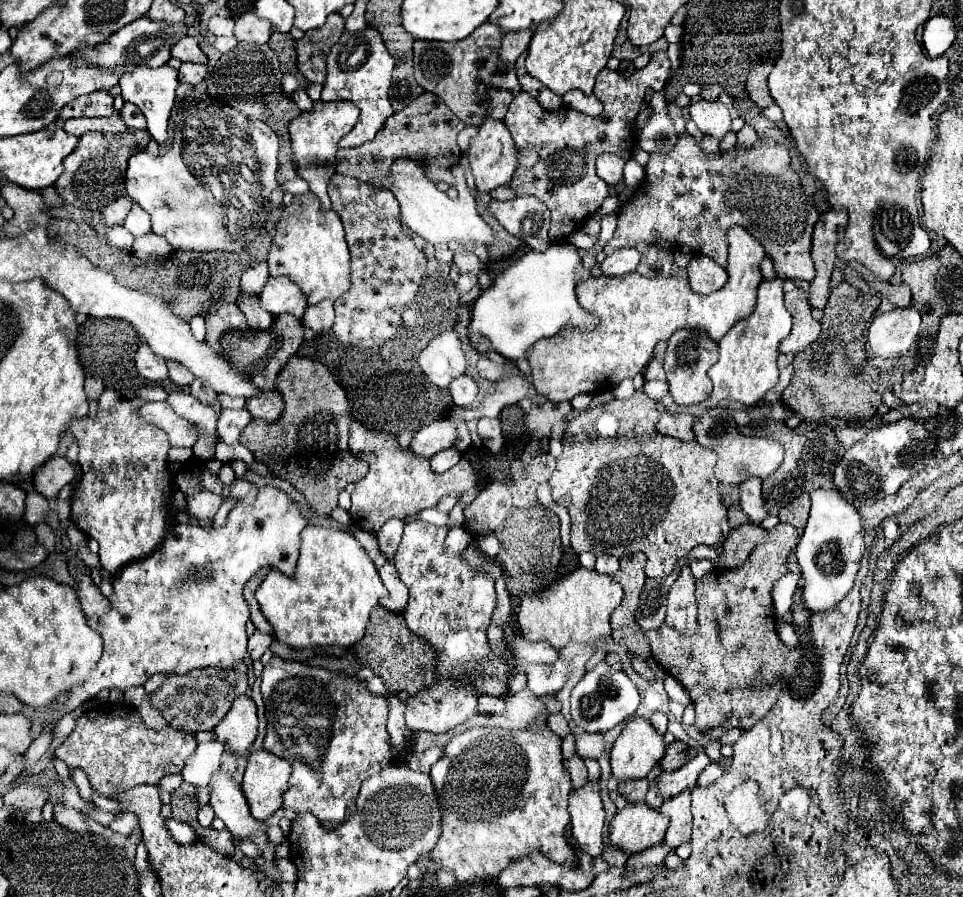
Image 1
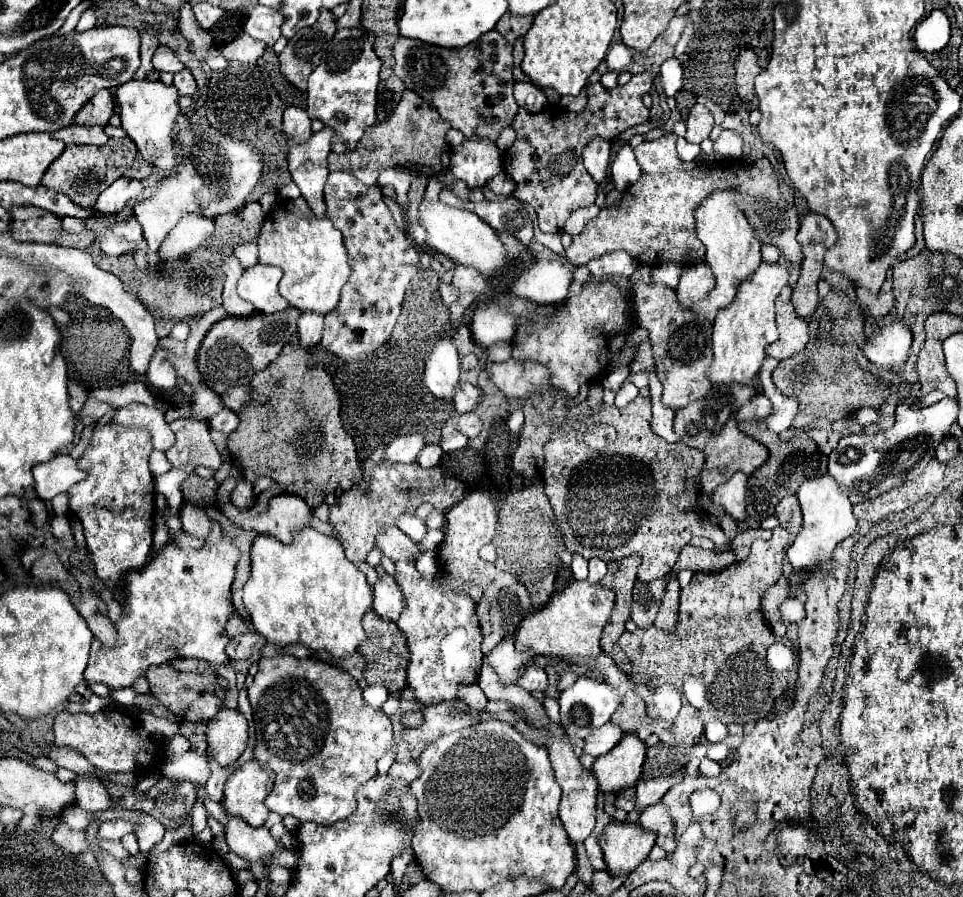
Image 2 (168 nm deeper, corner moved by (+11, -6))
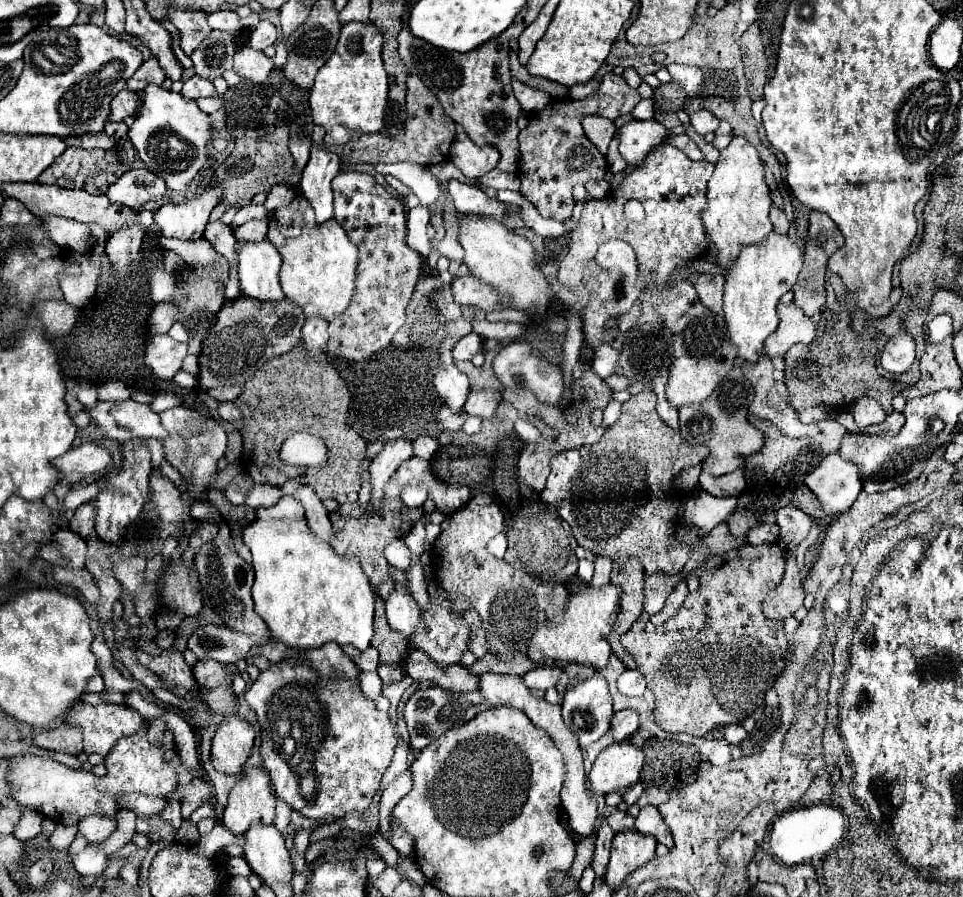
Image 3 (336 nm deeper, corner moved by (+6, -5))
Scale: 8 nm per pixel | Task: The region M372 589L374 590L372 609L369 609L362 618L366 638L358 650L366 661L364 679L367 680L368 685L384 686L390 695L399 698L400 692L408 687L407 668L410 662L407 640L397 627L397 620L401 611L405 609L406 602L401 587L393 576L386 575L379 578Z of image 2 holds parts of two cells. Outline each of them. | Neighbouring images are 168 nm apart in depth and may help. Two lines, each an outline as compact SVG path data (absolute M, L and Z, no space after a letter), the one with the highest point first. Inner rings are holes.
M386 575L379 578L372 587L374 602L372 609L381 619L397 623L401 611L405 609L404 594L395 577Z
M369 609L362 618L362 626L366 633L365 640L361 643L358 653L365 657L364 679L368 685L378 684L384 686L390 695L399 698L400 692L407 685L407 668L410 662L409 649L407 648L407 640L401 630L397 627L397 623L390 620L381 619Z

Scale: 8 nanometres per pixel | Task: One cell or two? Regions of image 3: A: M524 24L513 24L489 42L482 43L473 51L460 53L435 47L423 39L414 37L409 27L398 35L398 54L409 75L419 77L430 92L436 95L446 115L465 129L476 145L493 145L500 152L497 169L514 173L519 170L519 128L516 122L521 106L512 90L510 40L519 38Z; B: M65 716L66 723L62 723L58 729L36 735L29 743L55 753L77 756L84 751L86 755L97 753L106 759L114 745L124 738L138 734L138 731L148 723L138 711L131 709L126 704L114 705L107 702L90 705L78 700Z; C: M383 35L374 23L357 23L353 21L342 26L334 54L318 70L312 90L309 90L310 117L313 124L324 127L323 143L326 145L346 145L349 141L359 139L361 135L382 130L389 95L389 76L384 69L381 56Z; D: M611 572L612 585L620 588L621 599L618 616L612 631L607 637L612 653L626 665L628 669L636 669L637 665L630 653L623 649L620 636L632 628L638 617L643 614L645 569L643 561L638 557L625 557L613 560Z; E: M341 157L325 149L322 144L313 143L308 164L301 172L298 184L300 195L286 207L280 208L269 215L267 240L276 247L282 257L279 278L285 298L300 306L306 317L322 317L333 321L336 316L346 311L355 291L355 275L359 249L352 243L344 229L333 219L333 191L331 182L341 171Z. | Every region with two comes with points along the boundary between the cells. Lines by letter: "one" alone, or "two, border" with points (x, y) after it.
A: one
B: two, border (65, 723), (76, 726), (81, 731), (83, 750)
C: one
D: one
E: two, border (300, 195), (309, 202), (314, 211), (314, 219), (318, 223), (332, 219)

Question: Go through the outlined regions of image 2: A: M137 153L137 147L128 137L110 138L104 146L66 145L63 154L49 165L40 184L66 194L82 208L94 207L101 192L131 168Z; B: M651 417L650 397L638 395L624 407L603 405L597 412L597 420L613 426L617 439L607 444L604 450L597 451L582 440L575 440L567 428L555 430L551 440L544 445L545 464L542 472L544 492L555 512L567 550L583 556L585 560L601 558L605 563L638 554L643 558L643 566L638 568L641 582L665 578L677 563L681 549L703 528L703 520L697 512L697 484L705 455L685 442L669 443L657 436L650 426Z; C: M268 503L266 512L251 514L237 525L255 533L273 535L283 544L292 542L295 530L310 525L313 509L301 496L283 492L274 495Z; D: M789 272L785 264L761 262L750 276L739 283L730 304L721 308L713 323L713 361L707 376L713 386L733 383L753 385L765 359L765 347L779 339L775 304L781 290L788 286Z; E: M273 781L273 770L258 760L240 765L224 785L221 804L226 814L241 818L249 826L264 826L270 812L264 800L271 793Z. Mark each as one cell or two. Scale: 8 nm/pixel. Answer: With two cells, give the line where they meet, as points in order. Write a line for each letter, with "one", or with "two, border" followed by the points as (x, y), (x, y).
A: one
B: one
C: one
D: one
E: one

